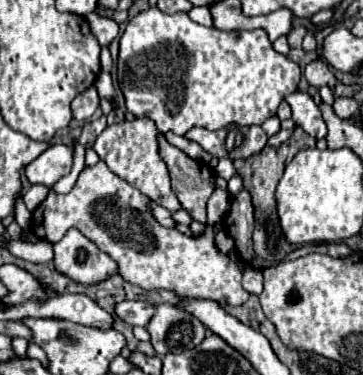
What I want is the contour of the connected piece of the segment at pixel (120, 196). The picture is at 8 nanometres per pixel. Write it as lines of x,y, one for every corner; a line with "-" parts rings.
98,161
94,167
82,169
70,193
46,195
32,213
30,231
38,239
46,237
46,241
54,245
68,229
76,227
96,243
102,253
118,263
118,273
128,283
138,285
144,291
166,289
180,297
212,299
220,305
246,303
250,293
242,289
242,271
236,261
216,249
214,231
208,227
204,235
186,237
178,229
166,229
154,219
148,201
150,199
136,187
116,177
104,161

